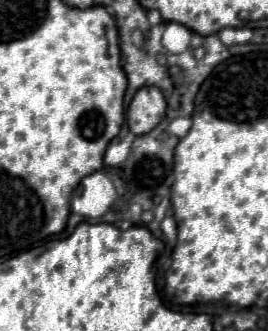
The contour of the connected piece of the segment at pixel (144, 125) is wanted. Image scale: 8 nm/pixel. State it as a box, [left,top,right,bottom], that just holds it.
[126,86,166,134]

